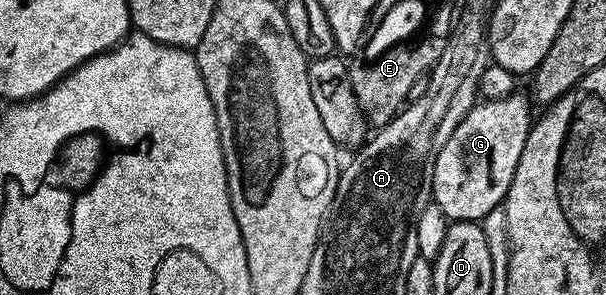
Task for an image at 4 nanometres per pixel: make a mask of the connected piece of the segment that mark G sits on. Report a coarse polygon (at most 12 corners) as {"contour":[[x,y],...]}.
{"contour":[[476,102],[441,145],[431,198],[481,221],[507,198],[533,103]]}

